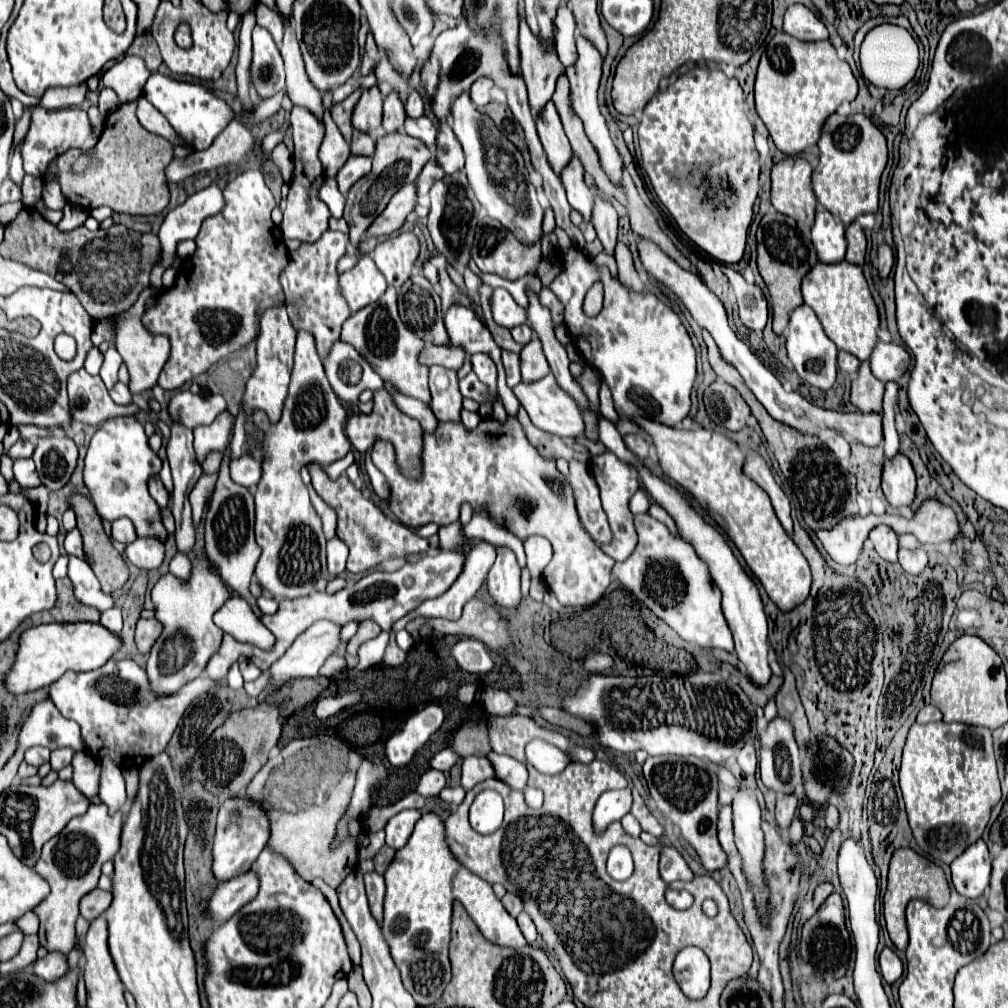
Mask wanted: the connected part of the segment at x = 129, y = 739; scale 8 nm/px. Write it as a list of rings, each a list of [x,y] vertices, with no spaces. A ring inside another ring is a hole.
[[[111,659],[107,665],[95,671],[67,671],[49,687],[49,697],[65,719],[79,723],[91,755],[111,755],[113,761],[123,769],[141,767],[149,757],[161,753],[167,747],[179,719],[183,717],[183,711],[197,697],[201,697],[201,693],[211,693],[217,689],[217,685],[227,685],[227,681],[213,681],[207,675],[201,675],[173,695],[155,697],[149,689],[145,669],[141,669],[133,659]]]

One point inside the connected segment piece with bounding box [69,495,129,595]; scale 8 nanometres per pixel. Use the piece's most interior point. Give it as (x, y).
(110, 568)

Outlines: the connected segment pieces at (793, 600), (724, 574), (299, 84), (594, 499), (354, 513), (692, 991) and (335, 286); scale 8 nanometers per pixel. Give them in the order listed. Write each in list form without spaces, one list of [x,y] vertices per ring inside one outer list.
[[[635,421],[651,437],[665,475],[685,487],[723,527],[723,531],[741,551],[751,571],[763,583],[771,601],[781,611],[791,611],[793,607],[803,603],[811,587],[809,565],[793,539],[785,533],[785,529],[781,529],[781,525],[777,525],[777,517],[773,517],[773,507],[769,505],[769,497],[765,497],[765,491],[757,489],[757,485],[753,485],[749,477],[745,477],[745,453],[739,449],[739,445],[717,431],[683,431],[655,421]]]
[[[599,417],[597,427],[599,427],[599,441],[605,445],[605,449],[615,453],[617,459],[621,459],[627,465],[633,465],[637,469],[639,479],[641,479],[641,487],[645,489],[645,493],[651,497],[653,503],[657,503],[659,507],[663,507],[671,515],[671,519],[675,521],[675,527],[679,531],[679,537],[685,539],[689,545],[693,545],[695,553],[701,557],[701,561],[705,561],[713,583],[721,589],[721,595],[723,595],[723,615],[725,615],[725,619],[729,623],[729,629],[733,633],[735,653],[737,653],[739,661],[743,663],[743,667],[747,669],[747,675],[751,677],[751,681],[755,681],[757,685],[765,685],[771,677],[771,669],[769,669],[769,663],[767,663],[767,617],[765,617],[765,611],[763,611],[763,603],[761,603],[757,585],[743,571],[743,567],[737,561],[729,541],[695,511],[695,507],[689,503],[689,499],[679,489],[675,489],[673,485],[669,485],[661,477],[653,475],[649,471],[649,467],[643,461],[637,459],[635,453],[625,449],[623,437],[619,435],[619,431],[615,429],[613,423],[609,423],[605,417]]]
[[[285,21],[285,37],[281,45],[281,57],[285,61],[285,73],[287,73],[287,97],[291,99],[293,105],[309,109],[319,121],[323,119],[323,97],[321,93],[313,87],[305,73],[305,65],[301,59],[301,51],[297,45],[297,39]]]
[[[571,459],[569,461],[569,483],[573,485],[573,495],[577,497],[577,513],[587,529],[587,533],[597,541],[597,543],[609,543],[611,541],[611,529],[605,517],[605,511],[601,507],[599,499],[599,489],[597,483],[591,475],[589,463]]]
[[[317,463],[307,465],[307,469],[311,475],[311,483],[313,483],[315,491],[319,493],[319,497],[329,507],[333,507],[337,513],[337,537],[349,547],[347,571],[365,573],[367,569],[381,565],[385,559],[397,559],[397,557],[407,559],[411,555],[421,555],[421,553],[429,551],[429,547],[431,547],[429,539],[419,537],[415,531],[411,531],[403,523],[393,521],[387,515],[383,515],[381,509],[371,499],[363,497],[363,493],[359,489],[355,489],[355,485],[349,481],[347,475],[341,475],[339,479],[333,481],[327,477],[323,467],[319,467]]]
[[[685,947],[673,965],[673,975],[689,999],[701,999],[709,991],[709,959],[697,947]]]
[[[325,231],[319,241],[303,243],[291,253],[289,265],[281,273],[281,287],[285,293],[285,305],[295,331],[307,331],[315,337],[315,347],[321,359],[339,339],[341,325],[351,317],[345,297],[341,297],[337,261],[345,255],[349,237],[339,231]]]

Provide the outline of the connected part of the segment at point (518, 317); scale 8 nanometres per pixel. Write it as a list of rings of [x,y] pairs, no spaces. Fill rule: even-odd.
[[[495,289],[491,295],[491,311],[493,311],[493,319],[497,325],[513,329],[515,325],[523,325],[529,323],[525,317],[525,309],[519,307],[515,303],[515,299],[511,297],[509,291],[505,289]]]

